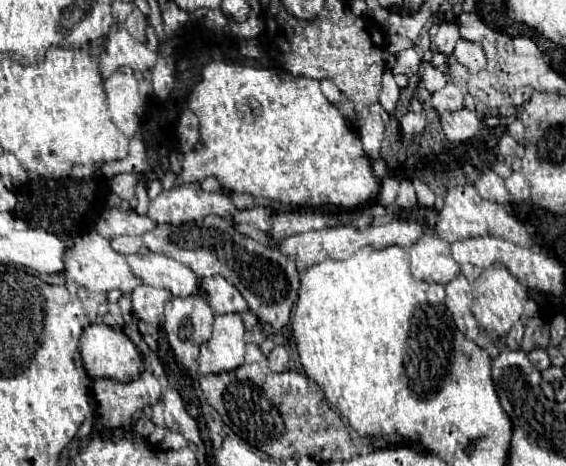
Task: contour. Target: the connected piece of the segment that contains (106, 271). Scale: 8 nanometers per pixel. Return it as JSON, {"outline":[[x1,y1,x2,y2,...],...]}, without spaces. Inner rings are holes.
{"outline":[[88,231,82,237,78,237,76,243,66,251,62,275,68,281,74,281,80,287,84,287,88,291,96,291,96,293,108,293,112,289,120,289,122,293,130,293,134,287,140,285,140,281,132,275,126,259,120,253,116,253,110,247,110,241,104,239,102,235,98,235,96,231]]}

